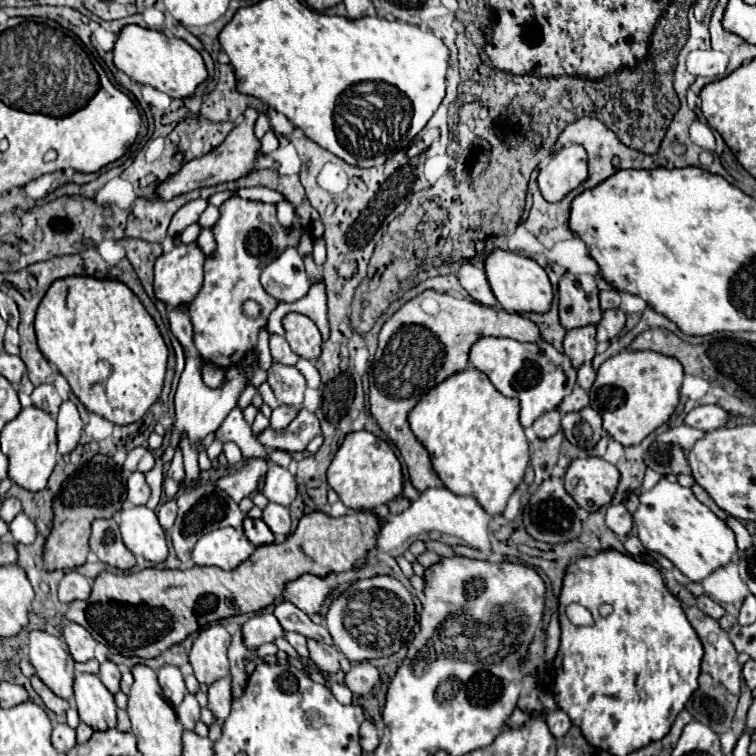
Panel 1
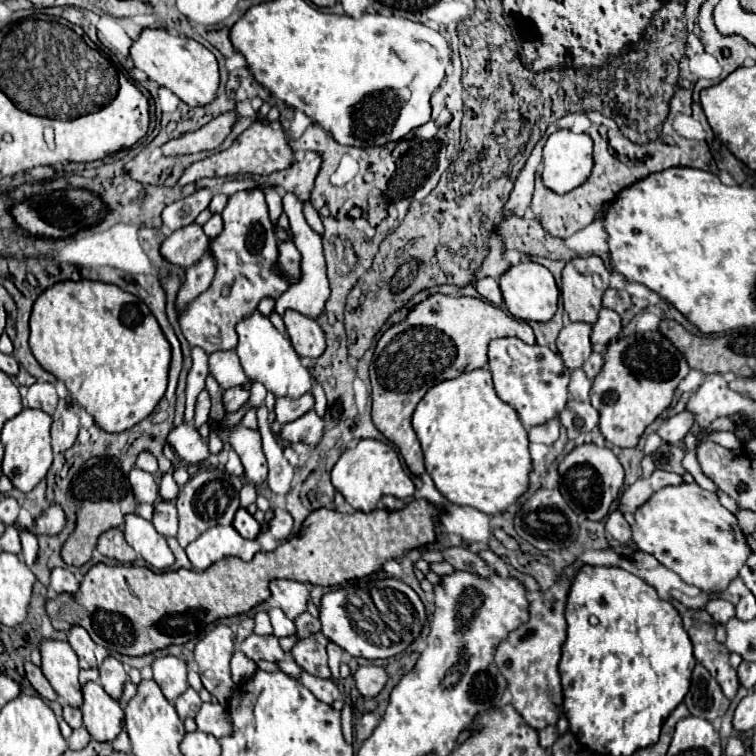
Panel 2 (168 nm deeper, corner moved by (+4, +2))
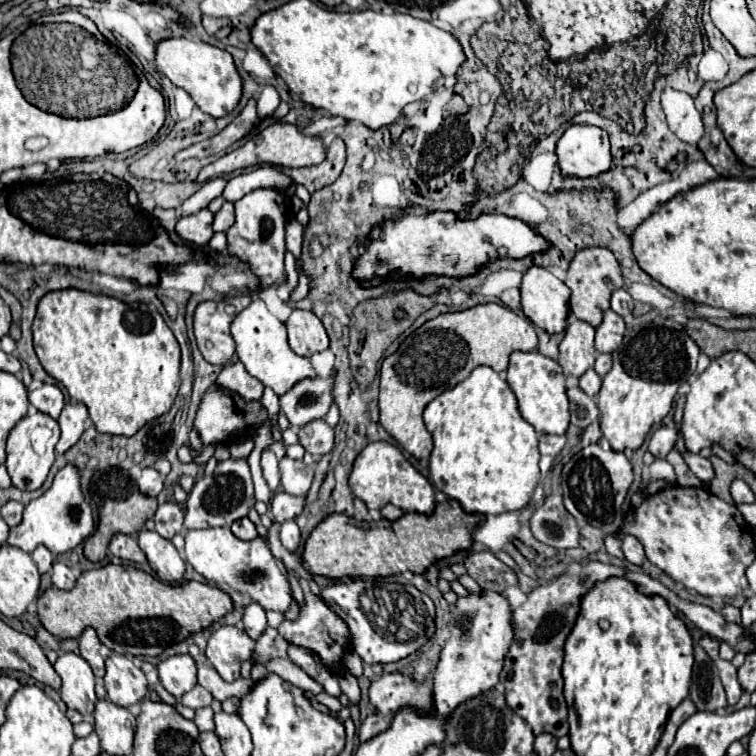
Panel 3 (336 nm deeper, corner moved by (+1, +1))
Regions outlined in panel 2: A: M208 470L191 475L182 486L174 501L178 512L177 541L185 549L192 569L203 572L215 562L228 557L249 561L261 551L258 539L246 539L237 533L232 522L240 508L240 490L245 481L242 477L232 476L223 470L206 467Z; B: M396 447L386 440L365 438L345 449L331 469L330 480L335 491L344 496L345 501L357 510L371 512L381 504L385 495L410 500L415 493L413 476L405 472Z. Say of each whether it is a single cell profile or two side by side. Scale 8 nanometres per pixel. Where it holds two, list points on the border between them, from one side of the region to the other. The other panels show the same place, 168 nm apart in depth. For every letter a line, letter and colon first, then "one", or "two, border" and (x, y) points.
A: two, border (231, 525), (214, 525), (203, 531), (183, 548)
B: one

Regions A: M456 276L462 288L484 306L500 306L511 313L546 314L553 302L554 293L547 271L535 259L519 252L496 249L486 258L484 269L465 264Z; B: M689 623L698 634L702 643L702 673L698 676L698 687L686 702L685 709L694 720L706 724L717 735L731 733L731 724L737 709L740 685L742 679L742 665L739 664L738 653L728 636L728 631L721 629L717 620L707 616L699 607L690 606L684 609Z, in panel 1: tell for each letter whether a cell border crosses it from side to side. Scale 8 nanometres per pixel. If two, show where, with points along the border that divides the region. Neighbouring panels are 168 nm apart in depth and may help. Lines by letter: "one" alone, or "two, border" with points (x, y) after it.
A: two, border (484, 269), (486, 279), (498, 305)
B: two, border (702, 673), (708, 673), (731, 693), (738, 696)

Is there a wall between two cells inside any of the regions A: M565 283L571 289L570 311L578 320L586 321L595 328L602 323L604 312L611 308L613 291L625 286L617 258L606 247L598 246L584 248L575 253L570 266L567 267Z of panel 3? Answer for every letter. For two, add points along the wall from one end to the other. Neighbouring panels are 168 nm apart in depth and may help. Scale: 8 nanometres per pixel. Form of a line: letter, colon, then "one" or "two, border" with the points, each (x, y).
A: one

